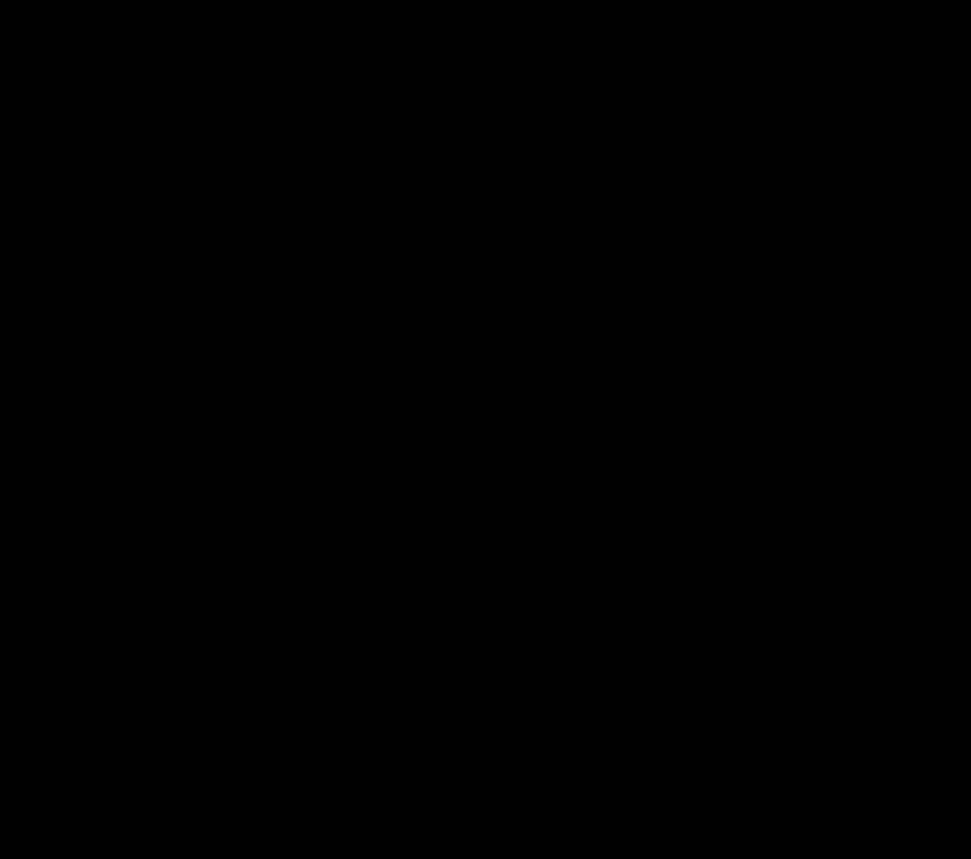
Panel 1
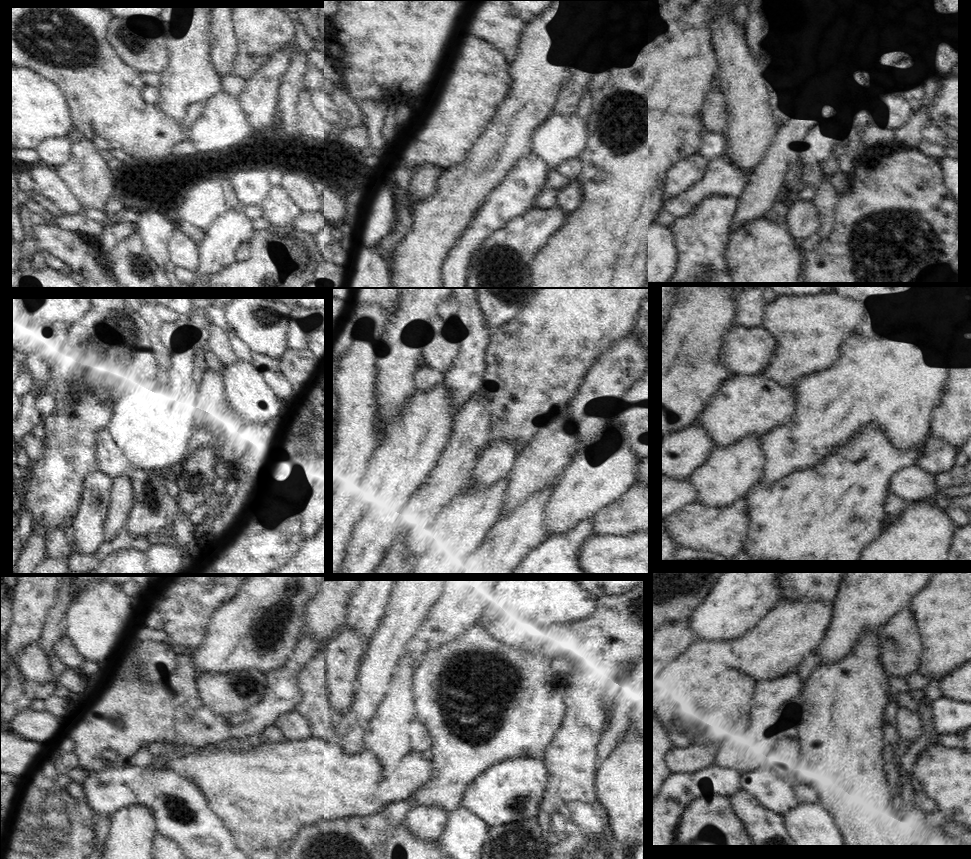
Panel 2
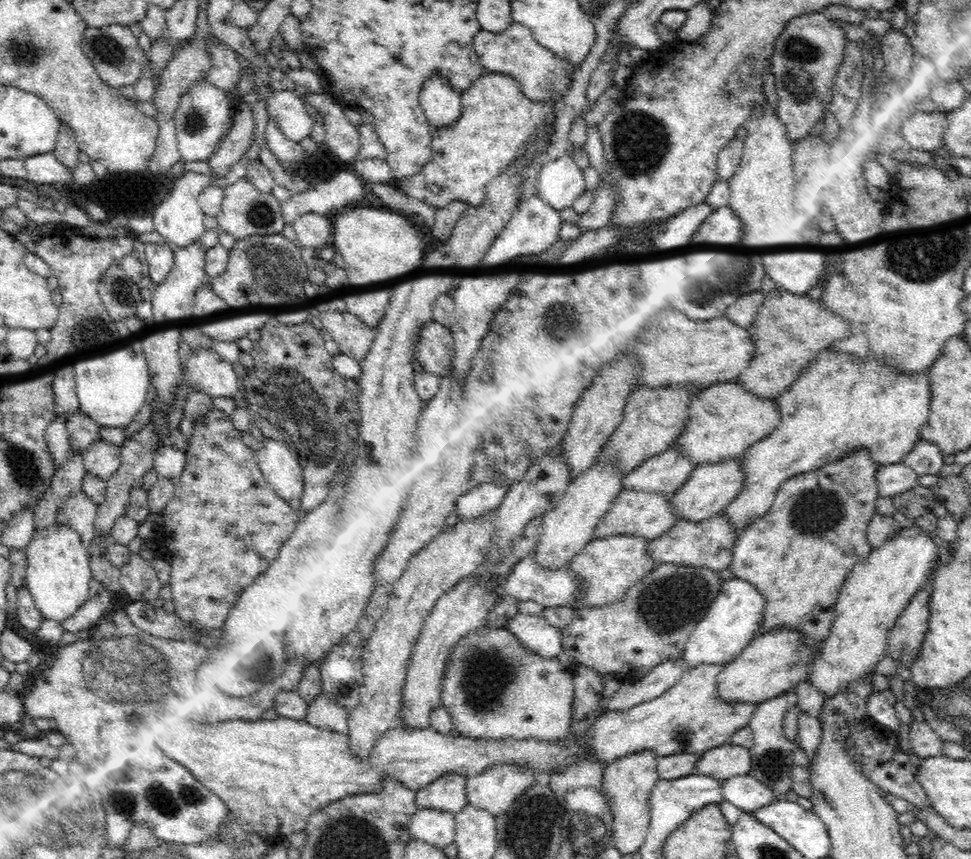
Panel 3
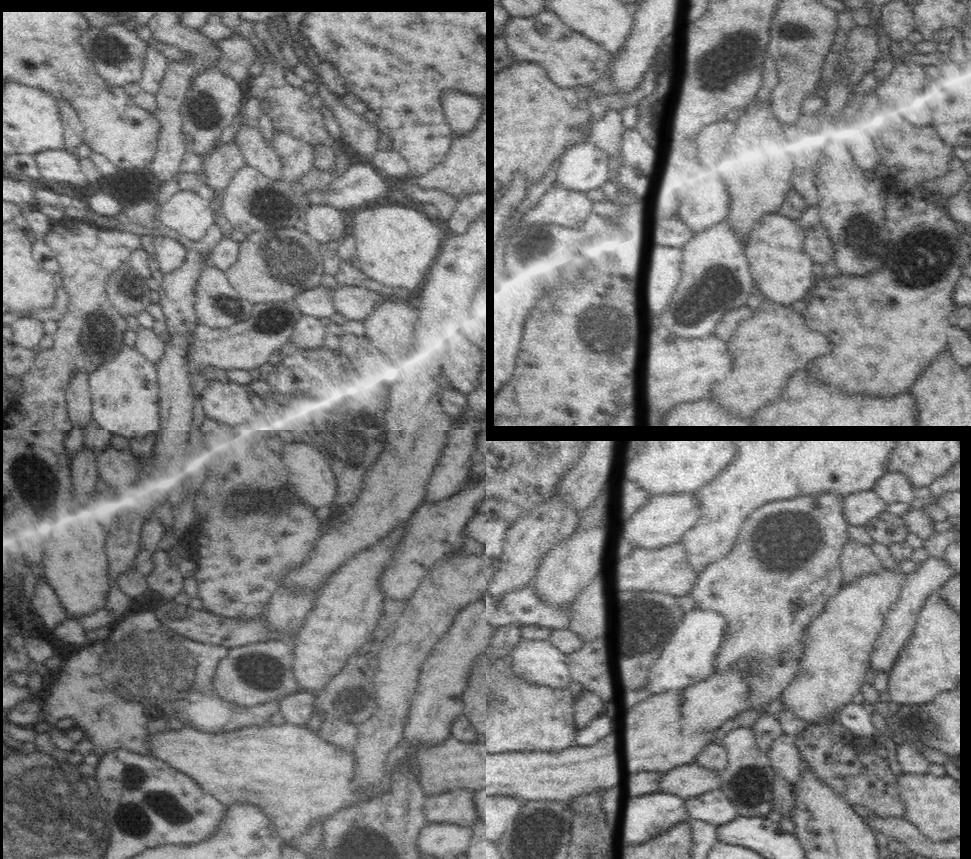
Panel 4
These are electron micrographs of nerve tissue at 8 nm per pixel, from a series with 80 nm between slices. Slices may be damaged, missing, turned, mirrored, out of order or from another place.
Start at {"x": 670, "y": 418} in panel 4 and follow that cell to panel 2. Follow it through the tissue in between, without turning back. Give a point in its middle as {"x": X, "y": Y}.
{"x": 745, "y": 405}

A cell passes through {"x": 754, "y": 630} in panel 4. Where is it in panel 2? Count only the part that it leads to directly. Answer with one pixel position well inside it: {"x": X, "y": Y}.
{"x": 816, "y": 522}

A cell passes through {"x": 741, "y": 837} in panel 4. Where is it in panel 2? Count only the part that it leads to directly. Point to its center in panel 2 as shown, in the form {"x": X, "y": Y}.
{"x": 812, "y": 829}

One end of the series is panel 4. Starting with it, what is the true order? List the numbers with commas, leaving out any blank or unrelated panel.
4, 3, 2

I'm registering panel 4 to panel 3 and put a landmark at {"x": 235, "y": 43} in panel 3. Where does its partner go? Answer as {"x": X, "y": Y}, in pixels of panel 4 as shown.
{"x": 245, "y": 41}

